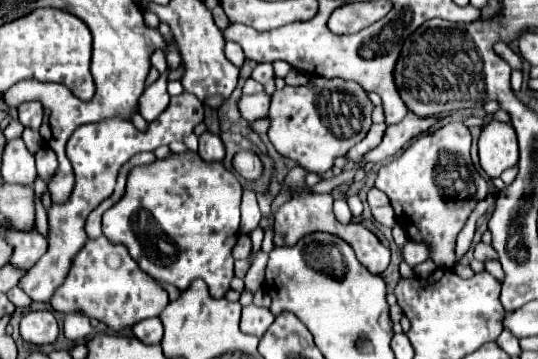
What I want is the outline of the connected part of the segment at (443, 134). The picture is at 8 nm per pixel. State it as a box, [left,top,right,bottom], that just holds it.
[376,123,488,269]

